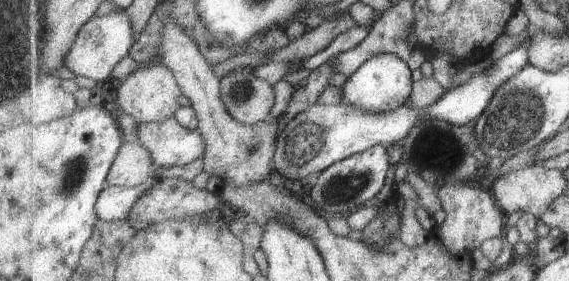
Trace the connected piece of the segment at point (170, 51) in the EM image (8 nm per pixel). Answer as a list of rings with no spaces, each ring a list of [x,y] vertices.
[[[172,20],[166,21],[163,37],[160,60],[176,75],[182,94],[188,98],[200,122],[198,129],[206,144],[204,171],[210,178],[219,177],[224,185],[245,186],[269,180],[271,171],[275,169],[271,167],[271,160],[276,157],[276,146],[280,136],[279,121],[270,116],[266,121],[256,125],[237,122],[221,99],[221,78],[213,71],[213,65],[204,57],[195,39]]]

